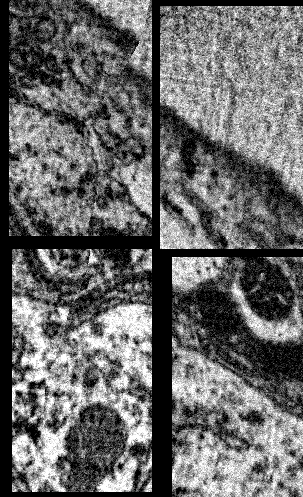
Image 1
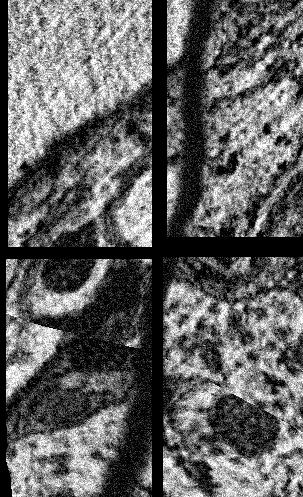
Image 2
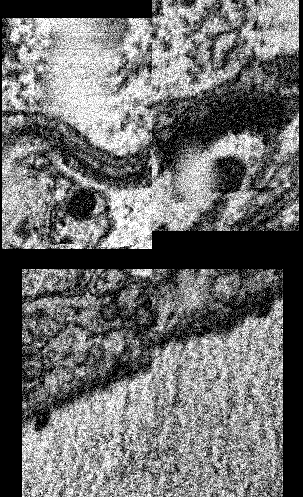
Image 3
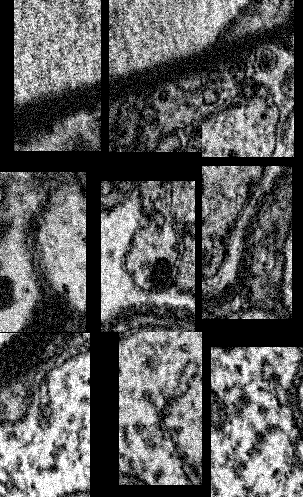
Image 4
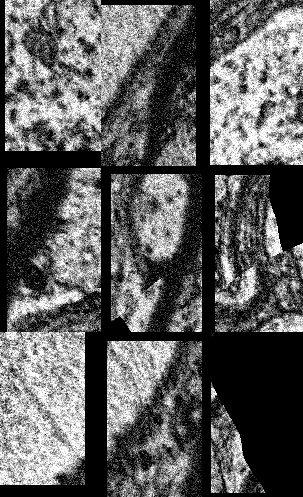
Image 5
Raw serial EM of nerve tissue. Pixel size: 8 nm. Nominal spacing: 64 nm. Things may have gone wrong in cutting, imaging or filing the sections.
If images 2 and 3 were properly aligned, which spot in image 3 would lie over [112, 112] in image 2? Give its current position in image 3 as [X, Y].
[169, 343]

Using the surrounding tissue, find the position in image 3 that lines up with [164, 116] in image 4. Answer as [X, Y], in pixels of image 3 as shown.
[106, 306]

